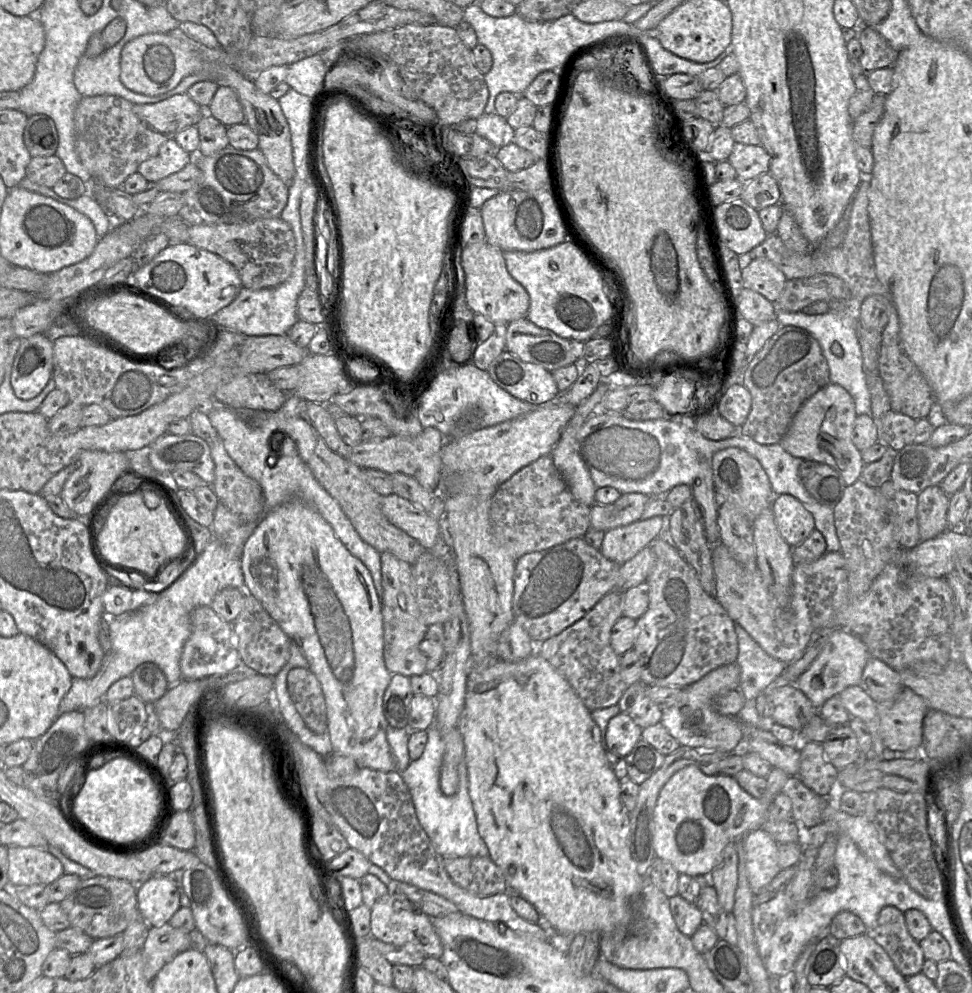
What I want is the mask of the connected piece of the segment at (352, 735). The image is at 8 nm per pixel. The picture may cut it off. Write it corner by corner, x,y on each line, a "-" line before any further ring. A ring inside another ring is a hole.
301,502
280,505
263,515
245,542
240,565
246,592
261,602
282,631
297,644
321,684
333,752
353,758
362,767
395,771
383,712
384,693
393,674
386,668
383,657
381,599
367,567
349,552
316,510

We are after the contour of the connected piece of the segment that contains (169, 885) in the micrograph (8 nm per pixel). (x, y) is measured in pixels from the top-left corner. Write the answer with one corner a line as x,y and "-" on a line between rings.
178,874
153,875
146,882
137,885
138,911
150,927
166,924
181,908
180,894

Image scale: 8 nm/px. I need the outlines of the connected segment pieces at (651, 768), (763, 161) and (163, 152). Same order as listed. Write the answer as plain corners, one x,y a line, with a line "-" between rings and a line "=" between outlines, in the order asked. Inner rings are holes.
640,739
630,753
623,758
626,764
627,777
640,786
659,769
664,758
665,756
653,746
=
734,144
728,161
737,172
737,177
742,181
769,172
770,155
762,145
=
170,139
160,146
154,157
142,162
137,172
149,183
156,183
182,170
193,160
192,154
185,151
174,139

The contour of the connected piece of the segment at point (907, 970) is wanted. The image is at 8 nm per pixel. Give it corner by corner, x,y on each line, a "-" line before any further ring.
884,906
878,914
876,925
867,930
867,934
886,951
901,975
909,977
921,972
925,960
923,951
909,934
903,912
896,907

